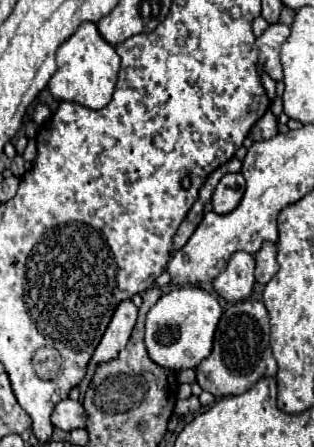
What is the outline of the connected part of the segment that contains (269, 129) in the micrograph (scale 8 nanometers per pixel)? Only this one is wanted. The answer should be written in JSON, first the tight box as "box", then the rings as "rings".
{"box":[251,111,278,139],"rings":[[[267,111],[251,129],[251,137],[257,137],[259,139],[269,139],[278,133],[277,130],[278,122],[275,119],[275,115],[271,111]]]}

